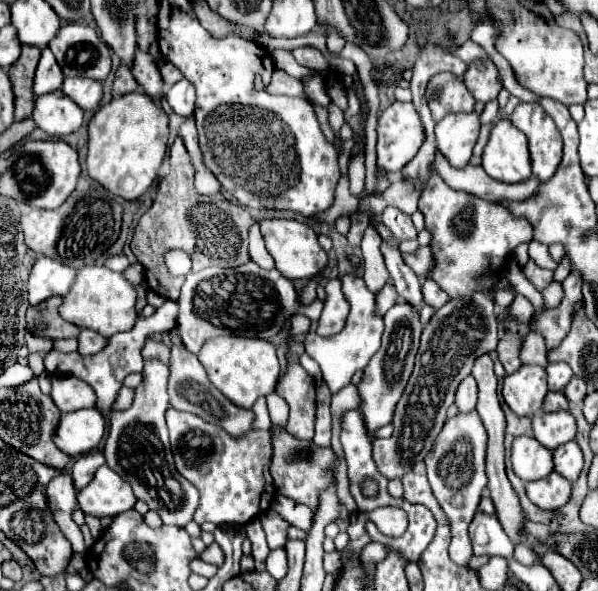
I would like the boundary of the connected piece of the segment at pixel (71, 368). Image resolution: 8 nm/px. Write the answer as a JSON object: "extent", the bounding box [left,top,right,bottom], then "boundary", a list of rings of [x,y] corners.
{"extent":[45,301,179,413],"boundary":[[[165,301],[165,305],[161,305],[155,315],[151,317],[139,317],[135,327],[131,331],[123,331],[117,335],[117,339],[109,339],[105,349],[95,353],[95,355],[79,355],[75,353],[61,353],[61,351],[49,351],[45,357],[45,369],[51,375],[73,375],[81,381],[85,381],[87,385],[93,387],[95,395],[97,395],[97,409],[103,413],[111,413],[111,407],[117,399],[117,393],[123,385],[125,375],[141,371],[143,369],[143,357],[141,357],[141,347],[145,343],[145,339],[153,333],[153,331],[169,331],[175,327],[177,323],[177,313],[179,313],[179,305],[175,301]]]}

